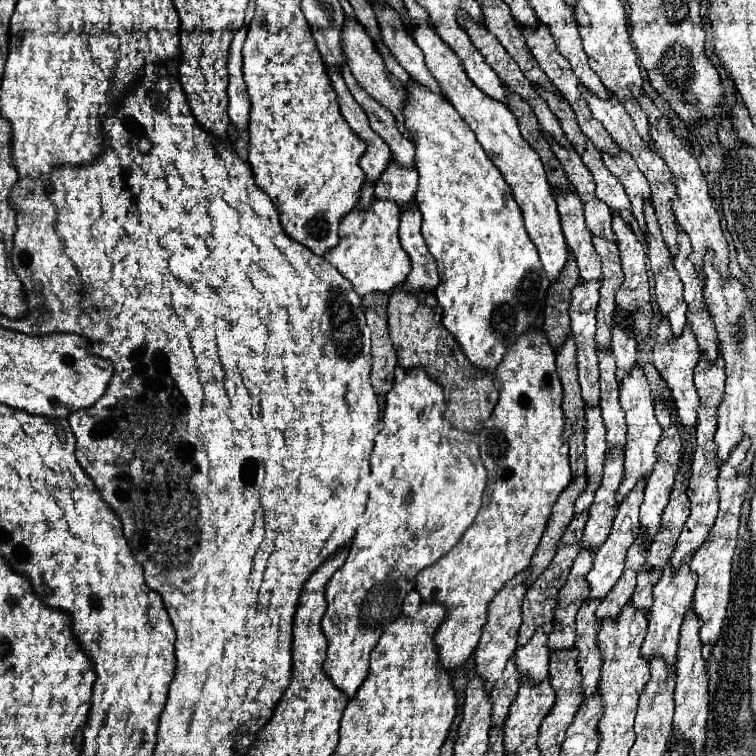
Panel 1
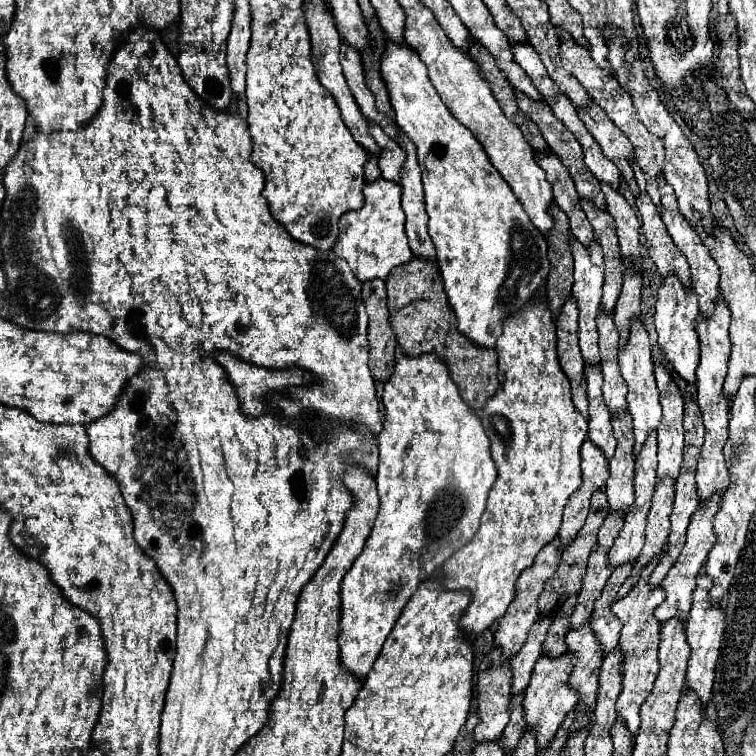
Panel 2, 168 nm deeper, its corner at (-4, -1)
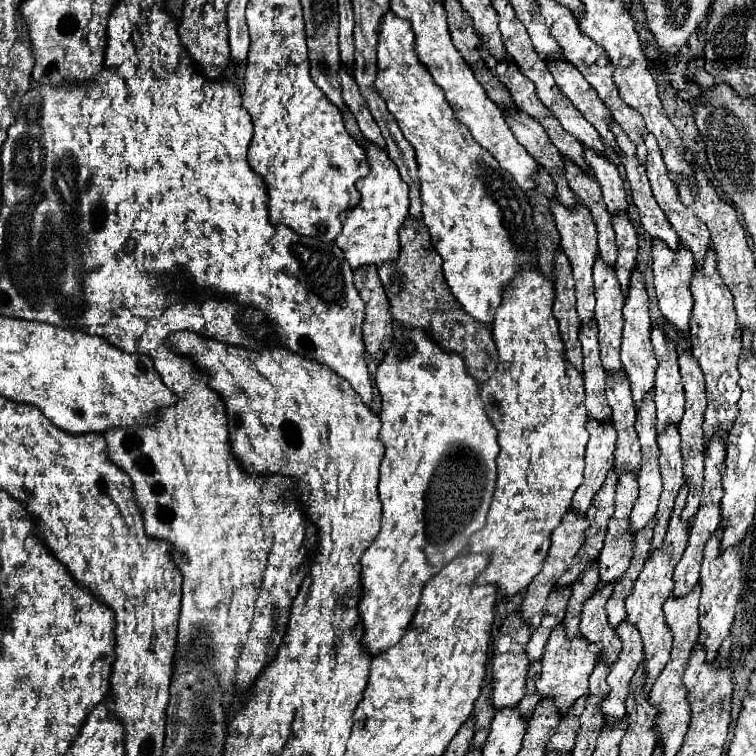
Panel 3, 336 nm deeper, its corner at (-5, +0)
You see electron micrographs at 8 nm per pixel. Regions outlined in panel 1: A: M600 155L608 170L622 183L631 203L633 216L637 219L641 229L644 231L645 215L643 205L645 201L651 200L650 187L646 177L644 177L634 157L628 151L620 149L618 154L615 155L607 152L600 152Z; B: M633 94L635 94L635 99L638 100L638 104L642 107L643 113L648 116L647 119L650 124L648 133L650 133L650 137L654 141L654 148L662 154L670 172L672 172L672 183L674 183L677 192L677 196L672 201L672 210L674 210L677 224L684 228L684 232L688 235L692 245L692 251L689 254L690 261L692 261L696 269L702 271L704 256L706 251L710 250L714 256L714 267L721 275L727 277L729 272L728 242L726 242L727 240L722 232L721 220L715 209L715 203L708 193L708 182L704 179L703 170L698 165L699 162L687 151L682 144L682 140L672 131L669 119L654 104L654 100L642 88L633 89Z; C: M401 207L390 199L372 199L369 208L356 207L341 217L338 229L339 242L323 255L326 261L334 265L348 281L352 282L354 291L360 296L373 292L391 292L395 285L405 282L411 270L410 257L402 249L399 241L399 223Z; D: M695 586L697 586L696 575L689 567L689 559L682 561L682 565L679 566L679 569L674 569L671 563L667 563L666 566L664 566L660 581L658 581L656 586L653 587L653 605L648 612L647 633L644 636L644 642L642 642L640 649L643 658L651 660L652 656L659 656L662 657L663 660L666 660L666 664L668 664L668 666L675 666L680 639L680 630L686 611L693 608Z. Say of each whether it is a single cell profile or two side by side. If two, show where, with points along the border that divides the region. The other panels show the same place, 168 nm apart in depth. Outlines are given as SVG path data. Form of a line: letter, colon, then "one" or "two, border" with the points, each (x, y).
A: one
B: one
C: one
D: one

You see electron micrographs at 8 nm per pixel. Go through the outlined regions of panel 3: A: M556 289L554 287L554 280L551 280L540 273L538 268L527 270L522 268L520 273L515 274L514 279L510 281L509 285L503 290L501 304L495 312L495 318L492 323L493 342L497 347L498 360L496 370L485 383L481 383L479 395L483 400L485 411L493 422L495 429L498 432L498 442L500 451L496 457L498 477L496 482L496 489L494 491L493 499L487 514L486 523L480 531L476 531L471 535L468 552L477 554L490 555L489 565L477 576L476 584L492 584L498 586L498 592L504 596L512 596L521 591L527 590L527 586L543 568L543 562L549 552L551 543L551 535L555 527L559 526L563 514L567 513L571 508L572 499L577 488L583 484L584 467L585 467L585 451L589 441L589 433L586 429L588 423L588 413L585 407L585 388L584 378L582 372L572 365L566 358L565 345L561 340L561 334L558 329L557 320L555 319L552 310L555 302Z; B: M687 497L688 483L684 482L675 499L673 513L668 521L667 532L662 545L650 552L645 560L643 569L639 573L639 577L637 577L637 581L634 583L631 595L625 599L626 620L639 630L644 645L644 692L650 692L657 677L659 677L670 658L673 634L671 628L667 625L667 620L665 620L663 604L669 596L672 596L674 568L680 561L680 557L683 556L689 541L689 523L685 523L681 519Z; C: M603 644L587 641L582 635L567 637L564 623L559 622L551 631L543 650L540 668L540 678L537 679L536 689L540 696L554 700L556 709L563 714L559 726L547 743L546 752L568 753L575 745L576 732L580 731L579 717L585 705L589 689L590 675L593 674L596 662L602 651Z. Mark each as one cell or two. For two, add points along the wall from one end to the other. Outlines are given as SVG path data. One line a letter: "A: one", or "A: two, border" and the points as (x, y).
A: one
B: one
C: two, border (585, 696), (581, 696), (564, 714)

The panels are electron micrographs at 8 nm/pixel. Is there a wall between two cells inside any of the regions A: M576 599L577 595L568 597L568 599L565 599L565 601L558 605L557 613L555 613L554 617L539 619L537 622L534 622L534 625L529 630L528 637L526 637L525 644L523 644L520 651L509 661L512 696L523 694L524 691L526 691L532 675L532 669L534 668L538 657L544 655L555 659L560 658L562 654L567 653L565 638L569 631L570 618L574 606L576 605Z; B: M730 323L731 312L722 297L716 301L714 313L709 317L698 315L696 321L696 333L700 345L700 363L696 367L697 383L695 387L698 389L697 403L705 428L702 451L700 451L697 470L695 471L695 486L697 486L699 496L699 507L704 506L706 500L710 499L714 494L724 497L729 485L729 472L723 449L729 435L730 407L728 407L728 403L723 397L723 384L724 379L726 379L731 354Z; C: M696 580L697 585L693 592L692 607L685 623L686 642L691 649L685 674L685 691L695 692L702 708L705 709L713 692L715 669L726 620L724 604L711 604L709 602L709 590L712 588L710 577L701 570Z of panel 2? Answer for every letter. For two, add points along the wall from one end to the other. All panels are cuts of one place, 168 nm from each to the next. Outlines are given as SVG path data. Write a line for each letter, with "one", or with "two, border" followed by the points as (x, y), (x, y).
A: two, border (553, 617), (541, 646), (542, 654)
B: one
C: one

